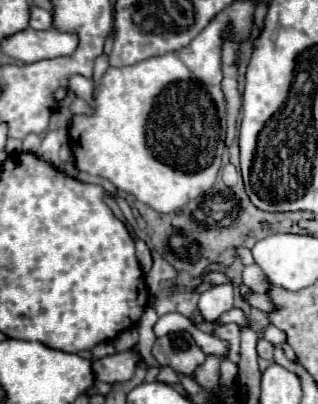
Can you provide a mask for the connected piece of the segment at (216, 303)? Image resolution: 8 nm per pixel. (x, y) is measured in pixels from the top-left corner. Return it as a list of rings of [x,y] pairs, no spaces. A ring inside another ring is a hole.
[[[213,286],[209,292],[203,292],[199,298],[199,312],[205,318],[205,322],[215,324],[221,314],[233,308],[233,286]]]

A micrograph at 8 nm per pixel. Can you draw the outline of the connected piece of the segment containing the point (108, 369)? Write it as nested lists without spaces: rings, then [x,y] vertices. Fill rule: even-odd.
[[[135,348],[125,350],[125,352],[117,352],[113,356],[105,356],[101,360],[93,362],[93,372],[95,378],[101,382],[125,382],[135,374],[135,368],[139,364],[139,352]]]

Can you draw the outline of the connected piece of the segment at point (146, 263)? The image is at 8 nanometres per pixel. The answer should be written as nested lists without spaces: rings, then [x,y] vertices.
[[[137,240],[135,246],[137,246],[137,258],[139,258],[139,264],[141,264],[143,272],[149,272],[149,268],[151,268],[151,252],[149,252],[149,248],[141,240]]]

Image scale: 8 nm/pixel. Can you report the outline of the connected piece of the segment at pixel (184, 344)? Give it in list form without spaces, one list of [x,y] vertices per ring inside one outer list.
[[[169,334],[157,338],[153,344],[153,356],[159,366],[169,366],[179,374],[193,378],[195,370],[205,364],[207,354],[195,344],[189,334]]]

